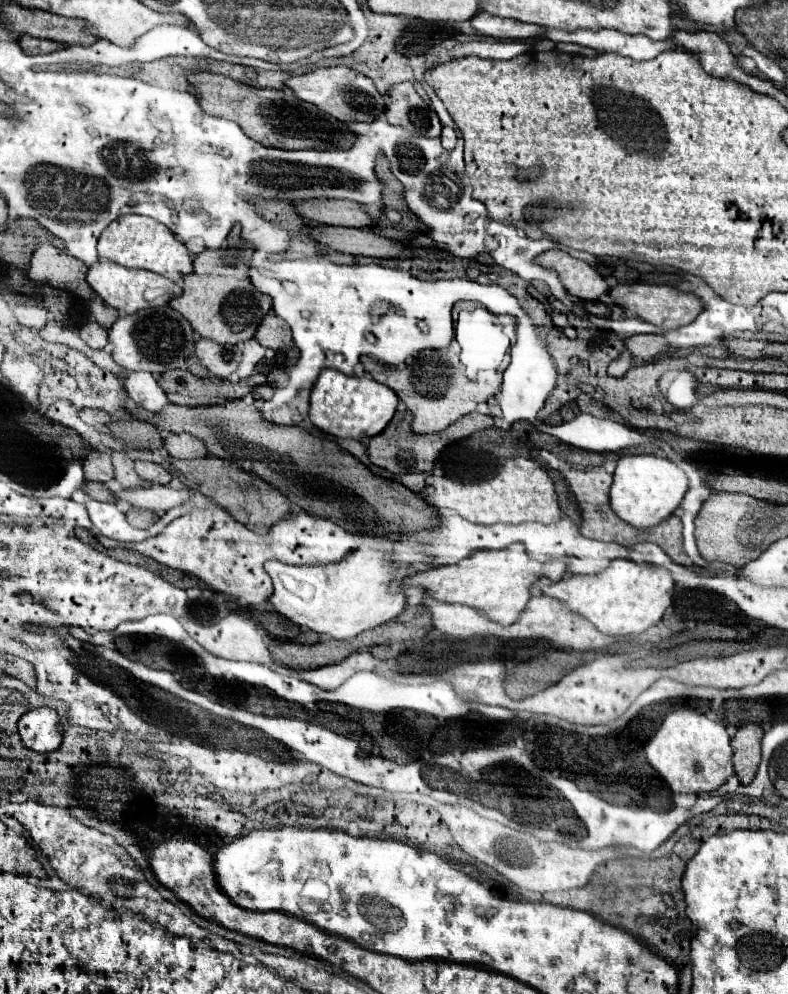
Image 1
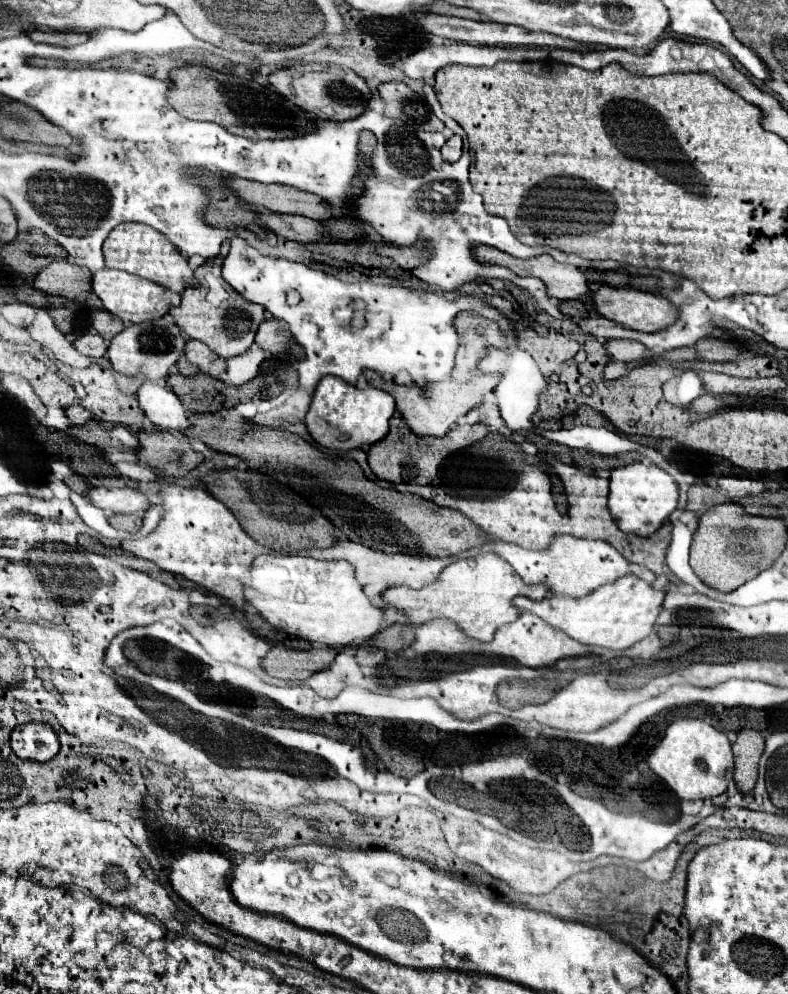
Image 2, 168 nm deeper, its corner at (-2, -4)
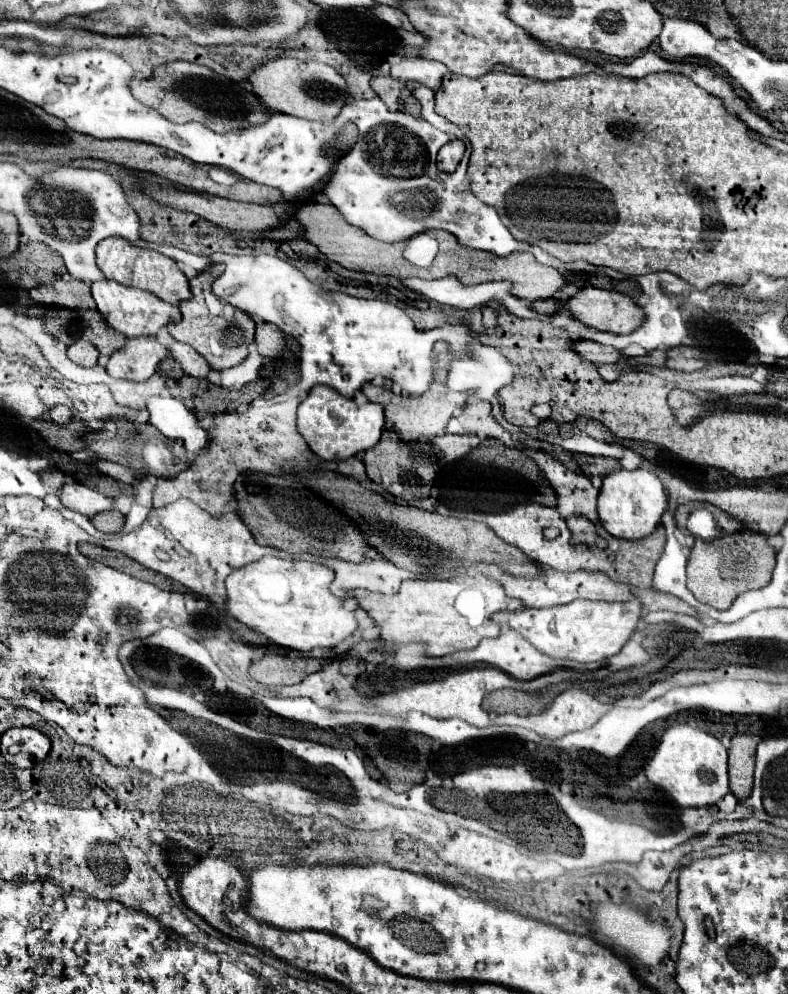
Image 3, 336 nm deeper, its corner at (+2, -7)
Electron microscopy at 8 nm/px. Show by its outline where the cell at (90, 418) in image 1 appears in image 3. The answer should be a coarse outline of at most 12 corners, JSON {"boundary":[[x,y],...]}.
{"boundary":[[62,405],[48,411],[56,423],[70,423],[72,411]]}

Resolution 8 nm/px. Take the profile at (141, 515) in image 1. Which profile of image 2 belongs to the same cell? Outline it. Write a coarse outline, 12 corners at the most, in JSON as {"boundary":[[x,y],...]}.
{"boundary":[[114,514],[108,522],[116,530],[138,532],[142,518],[136,514]]}

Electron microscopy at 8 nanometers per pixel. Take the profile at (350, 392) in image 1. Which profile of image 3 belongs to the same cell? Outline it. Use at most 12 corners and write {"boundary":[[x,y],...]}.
{"boundary":[[316,385],[298,431],[330,461],[374,447],[384,407]]}

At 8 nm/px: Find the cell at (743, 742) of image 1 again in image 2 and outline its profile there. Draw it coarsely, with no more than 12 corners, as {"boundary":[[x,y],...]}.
{"boundary":[[740,730],[732,744],[734,782],[748,794],[758,776],[764,738]]}

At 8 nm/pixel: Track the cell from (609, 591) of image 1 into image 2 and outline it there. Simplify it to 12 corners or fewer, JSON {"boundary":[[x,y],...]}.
{"boundary":[[636,576],[584,598],[518,596],[572,640],[626,650],[646,638],[664,592]]}

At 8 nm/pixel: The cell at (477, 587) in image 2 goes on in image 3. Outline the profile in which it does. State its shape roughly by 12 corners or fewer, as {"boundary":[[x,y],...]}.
{"boundary":[[410,579],[352,591],[392,643],[440,657],[496,637],[524,607],[496,579]]}

